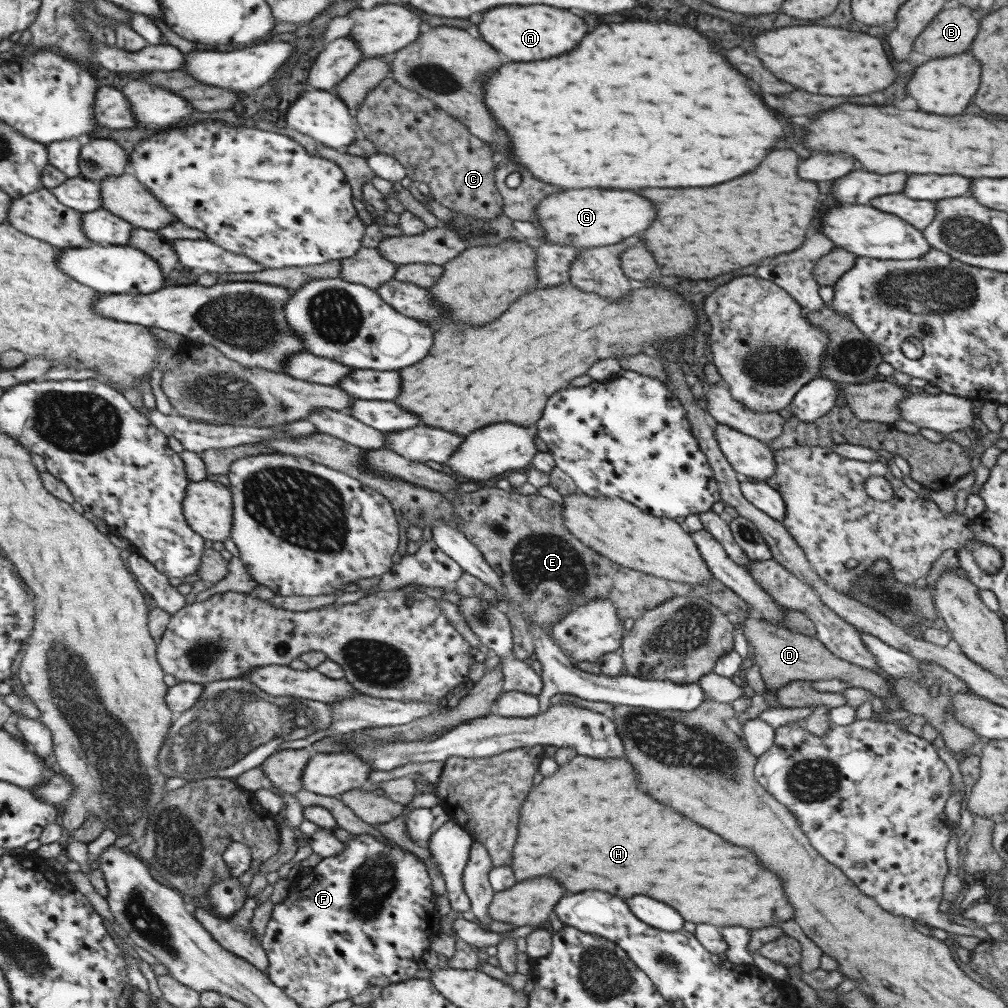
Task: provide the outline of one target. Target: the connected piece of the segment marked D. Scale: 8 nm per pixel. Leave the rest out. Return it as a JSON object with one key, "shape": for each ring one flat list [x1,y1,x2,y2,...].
{"shape":[[756,615,747,617,741,625,747,644,750,646,750,654,754,658,754,663,760,667,761,676,765,682,765,692,776,695,779,688,792,682,792,680,840,679,848,682,849,687,865,688,883,699,894,696,886,676,841,660,828,651,816,636,809,637,794,633,786,627,775,625]]}

